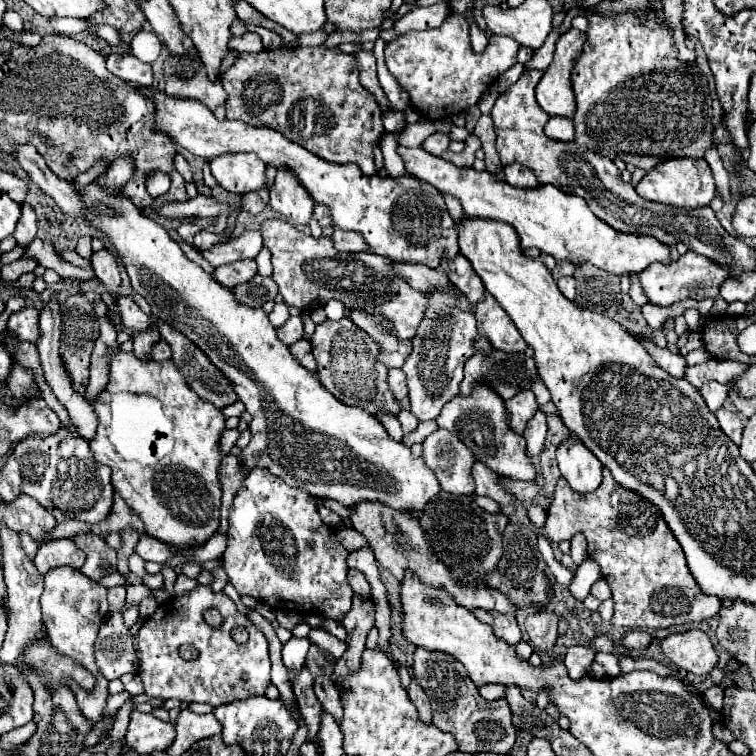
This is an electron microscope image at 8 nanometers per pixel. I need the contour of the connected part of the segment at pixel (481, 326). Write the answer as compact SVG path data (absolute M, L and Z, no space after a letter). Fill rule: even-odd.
M488 292L484 294L484 300L474 306L474 314L478 320L478 332L484 338L488 338L496 350L508 350L508 352L526 350L526 342L520 336L516 324Z

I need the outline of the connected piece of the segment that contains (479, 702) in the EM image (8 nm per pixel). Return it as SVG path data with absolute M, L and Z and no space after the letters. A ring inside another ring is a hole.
M416 648L414 676L420 680L420 686L432 700L432 722L442 732L454 734L462 752L496 752L508 754L514 740L516 728L512 726L512 712L504 698L488 702L478 694L474 682L470 682L464 666L454 660L450 654L428 652L426 648Z

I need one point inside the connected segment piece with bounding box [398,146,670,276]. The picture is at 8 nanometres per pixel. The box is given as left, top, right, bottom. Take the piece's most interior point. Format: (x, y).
(545, 217)

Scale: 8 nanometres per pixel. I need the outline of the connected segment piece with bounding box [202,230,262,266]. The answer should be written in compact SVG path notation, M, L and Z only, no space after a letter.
M256 230L244 232L240 238L230 240L222 246L214 246L206 252L202 252L204 260L208 260L210 264L230 264L234 260L244 260L244 258L256 258L258 252L262 248L262 236Z

